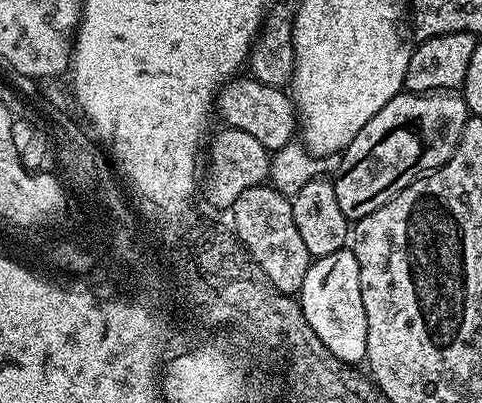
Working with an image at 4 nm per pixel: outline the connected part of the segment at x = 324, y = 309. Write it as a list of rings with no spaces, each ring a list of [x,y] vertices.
[[[344,249],[320,259],[312,258],[297,298],[309,329],[313,329],[331,356],[348,365],[359,365],[366,360],[367,322],[361,301],[361,269],[354,251]]]

